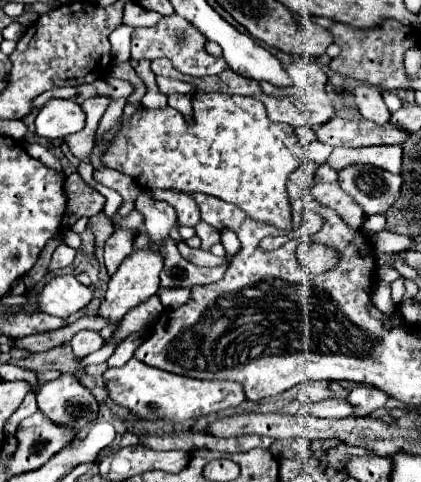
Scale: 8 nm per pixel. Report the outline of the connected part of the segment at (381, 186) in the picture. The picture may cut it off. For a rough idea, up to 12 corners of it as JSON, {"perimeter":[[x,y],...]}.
{"perimeter":[[354,163],[338,183],[366,215],[386,213],[402,177]]}

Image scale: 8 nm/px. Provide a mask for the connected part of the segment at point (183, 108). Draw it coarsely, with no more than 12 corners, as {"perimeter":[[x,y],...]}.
{"perimeter":[[173,95],[168,105],[178,109],[187,123],[192,119],[192,96]]}

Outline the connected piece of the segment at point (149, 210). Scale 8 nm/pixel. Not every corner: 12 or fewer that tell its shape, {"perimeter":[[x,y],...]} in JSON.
{"perimeter":[[140,193],[134,207],[144,215],[142,231],[154,243],[166,239],[176,211],[166,201]]}

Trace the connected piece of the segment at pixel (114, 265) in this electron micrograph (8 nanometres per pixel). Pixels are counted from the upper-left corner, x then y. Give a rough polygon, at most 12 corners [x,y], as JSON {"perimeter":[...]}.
{"perimeter":[[116,229],[104,247],[108,275],[134,251],[136,231]]}

